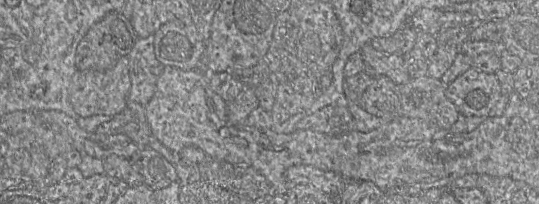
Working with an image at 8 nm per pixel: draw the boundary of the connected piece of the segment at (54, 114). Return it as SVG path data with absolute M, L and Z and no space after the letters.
M47 110L34 113L44 121L65 130L73 141L73 148L101 160L109 155L130 159L138 150L145 148L124 134L104 135L87 132L75 119L61 111Z

